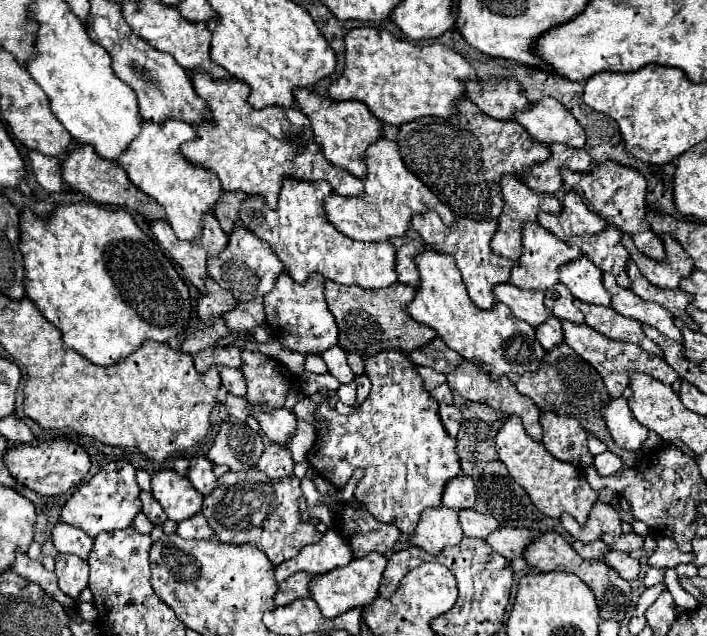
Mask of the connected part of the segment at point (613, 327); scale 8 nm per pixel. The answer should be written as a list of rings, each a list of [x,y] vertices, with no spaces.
[[[575,300],[575,306],[585,314],[585,324],[591,326],[593,330],[597,330],[599,334],[603,334],[611,340],[639,344],[643,350],[663,358],[659,348],[653,344],[653,340],[649,340],[643,334],[643,328],[639,322],[625,318],[625,316],[619,316],[615,310],[605,308],[605,306],[593,306],[593,304],[585,304],[579,300]]]

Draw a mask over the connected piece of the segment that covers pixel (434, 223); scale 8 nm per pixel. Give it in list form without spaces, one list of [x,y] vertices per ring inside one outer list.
[[[425,212],[425,214],[413,216],[411,224],[431,250],[437,250],[441,254],[449,254],[449,256],[455,258],[455,264],[461,270],[463,282],[467,286],[469,298],[473,300],[475,306],[479,306],[483,310],[489,310],[495,304],[493,288],[497,284],[507,284],[509,276],[511,276],[511,268],[513,268],[511,260],[493,254],[491,248],[489,248],[489,242],[493,238],[493,234],[497,232],[497,222],[495,220],[475,222],[475,220],[469,220],[469,218],[459,218],[453,226],[443,226],[437,212]]]

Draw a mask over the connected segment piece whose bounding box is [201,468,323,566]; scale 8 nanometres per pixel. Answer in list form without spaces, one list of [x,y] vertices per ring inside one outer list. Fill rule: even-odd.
[[[257,468],[247,472],[227,472],[219,478],[217,488],[205,496],[201,514],[207,518],[215,536],[225,544],[255,544],[267,554],[267,558],[277,566],[283,560],[299,554],[307,544],[315,544],[323,534],[305,524],[299,516],[299,500],[303,492],[295,476],[285,480],[271,480]]]

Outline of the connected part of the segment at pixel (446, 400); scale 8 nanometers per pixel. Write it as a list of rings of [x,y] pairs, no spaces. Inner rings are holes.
[[[447,384],[437,386],[437,388],[431,392],[431,396],[433,396],[433,400],[437,400],[439,404],[441,404],[441,402],[443,402],[443,404],[451,404],[451,402],[453,402],[453,398],[451,398],[451,390],[449,390]]]

